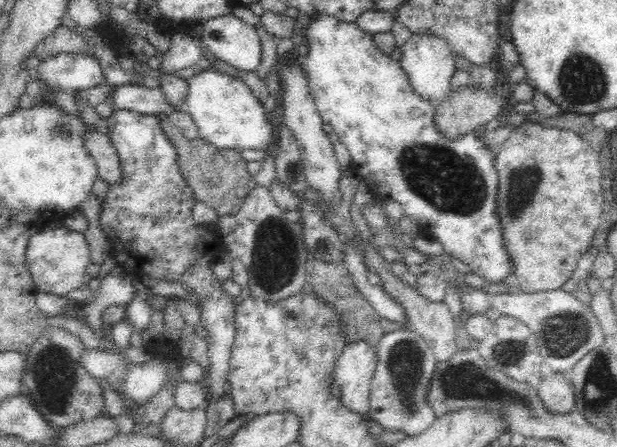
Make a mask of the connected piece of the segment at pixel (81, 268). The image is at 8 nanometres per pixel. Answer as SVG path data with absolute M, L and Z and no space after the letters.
M60 228L38 230L28 242L25 264L38 291L64 296L88 283L87 266L91 263L91 253L85 234Z

